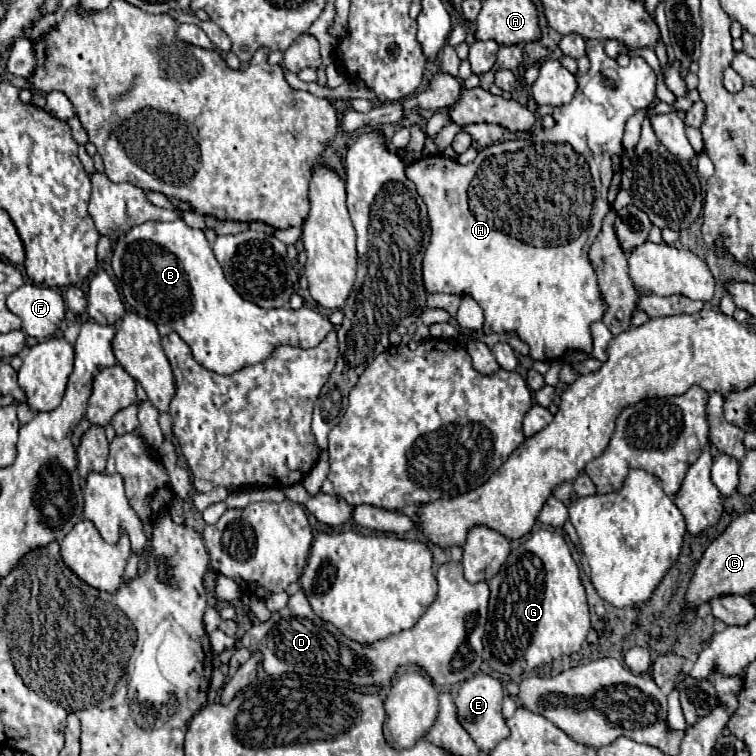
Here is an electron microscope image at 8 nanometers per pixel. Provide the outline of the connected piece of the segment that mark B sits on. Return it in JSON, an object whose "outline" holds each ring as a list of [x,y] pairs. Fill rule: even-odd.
{"outline":[[[184,220],[134,226],[116,242],[112,268],[126,302],[140,316],[156,324],[168,324],[190,344],[196,362],[216,374],[234,374],[244,366],[258,364],[278,344],[318,346],[332,330],[332,324],[310,308],[264,310],[244,300],[224,278],[204,232],[190,228]]]}

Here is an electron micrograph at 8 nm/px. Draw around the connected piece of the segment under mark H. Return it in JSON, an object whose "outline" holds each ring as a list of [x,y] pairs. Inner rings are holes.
{"outline":[[[586,40],[586,56],[590,58],[590,70],[586,74],[578,74],[578,90],[574,94],[574,98],[564,104],[564,106],[556,106],[554,108],[554,120],[556,124],[550,130],[538,130],[534,134],[526,134],[526,138],[516,138],[516,140],[504,140],[504,142],[496,142],[492,146],[486,146],[484,150],[478,152],[478,158],[470,164],[460,164],[454,158],[446,158],[442,154],[436,156],[424,156],[412,164],[406,166],[406,176],[416,184],[416,190],[420,194],[420,198],[426,202],[428,206],[428,216],[432,222],[432,236],[430,236],[430,244],[424,252],[424,260],[422,260],[422,278],[424,278],[424,290],[428,294],[456,294],[456,296],[470,296],[474,298],[480,308],[484,310],[484,332],[496,332],[496,334],[504,334],[504,332],[516,332],[520,336],[520,340],[524,340],[530,346],[530,356],[534,360],[542,360],[542,362],[554,362],[558,358],[564,358],[568,352],[574,350],[582,350],[582,352],[590,352],[592,350],[592,336],[590,336],[590,324],[596,320],[602,320],[602,314],[606,310],[602,298],[600,298],[600,290],[598,290],[598,282],[596,282],[596,274],[588,262],[588,246],[594,242],[596,234],[600,232],[602,226],[602,218],[610,212],[612,202],[620,190],[620,174],[622,174],[622,134],[624,134],[624,124],[626,120],[636,114],[638,110],[650,108],[654,98],[656,98],[656,74],[654,70],[644,62],[644,58],[632,58],[628,68],[622,68],[616,60],[608,58],[604,54],[604,46],[600,40]]]}

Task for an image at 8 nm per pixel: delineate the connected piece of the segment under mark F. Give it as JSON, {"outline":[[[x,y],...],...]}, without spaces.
{"outline":[[[32,282],[12,292],[6,306],[22,320],[22,330],[36,340],[54,336],[64,318],[64,300],[60,292]]]}

